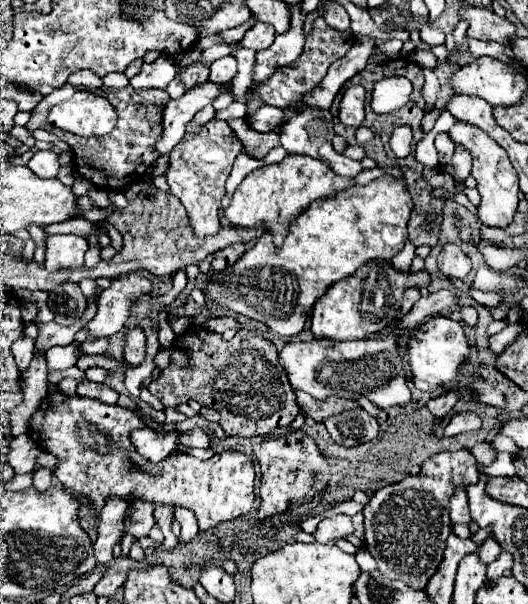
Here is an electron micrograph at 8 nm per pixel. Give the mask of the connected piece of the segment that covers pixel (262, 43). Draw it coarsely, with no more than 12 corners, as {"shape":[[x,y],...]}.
{"shape":[[256,22],[242,44],[258,52],[272,46],[274,28]]}

